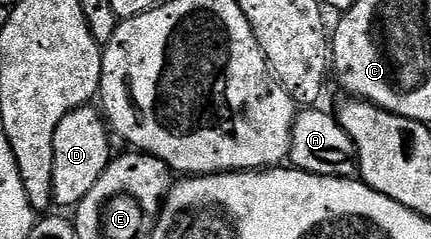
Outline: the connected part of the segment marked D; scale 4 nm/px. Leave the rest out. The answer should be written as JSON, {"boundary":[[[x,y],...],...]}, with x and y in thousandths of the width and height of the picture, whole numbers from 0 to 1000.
{"boundary":[[[220,444],[174,452],[132,527],[123,561],[123,812],[121,841],[158,879],[172,874],[225,778],[225,745],[244,728],[262,657],[251,607],[253,523]]]}

